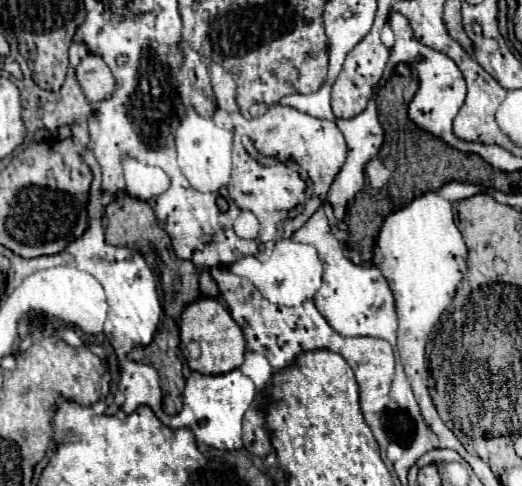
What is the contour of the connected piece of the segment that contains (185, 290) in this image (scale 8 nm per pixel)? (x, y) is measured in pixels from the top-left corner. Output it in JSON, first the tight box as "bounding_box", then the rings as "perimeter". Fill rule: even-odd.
{"bounding_box":[104,193,200,321],"perimeter":[[[118,193],[116,199],[106,207],[104,215],[108,219],[106,243],[108,245],[120,245],[120,247],[128,245],[128,247],[136,249],[146,259],[146,263],[150,263],[150,267],[158,271],[162,293],[164,293],[164,313],[170,315],[174,321],[178,321],[184,307],[190,301],[196,301],[200,297],[200,289],[198,289],[200,273],[198,273],[198,269],[192,265],[192,261],[180,261],[174,257],[170,237],[164,229],[160,229],[160,225],[156,223],[154,211],[146,201],[132,199],[126,193]]]}

